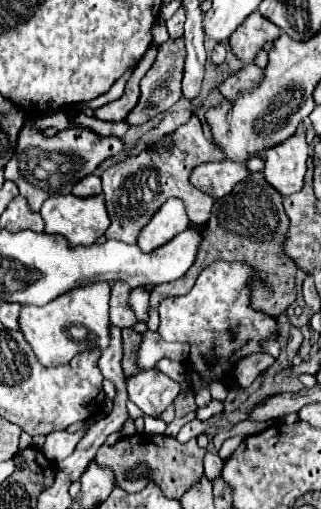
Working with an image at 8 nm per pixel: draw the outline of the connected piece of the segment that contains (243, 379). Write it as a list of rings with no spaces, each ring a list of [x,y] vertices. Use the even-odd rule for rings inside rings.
[[[261,353],[261,355],[251,355],[247,359],[243,359],[235,369],[233,375],[237,379],[237,383],[241,387],[249,387],[261,373],[265,373],[271,365],[273,365],[273,357],[269,353]]]

